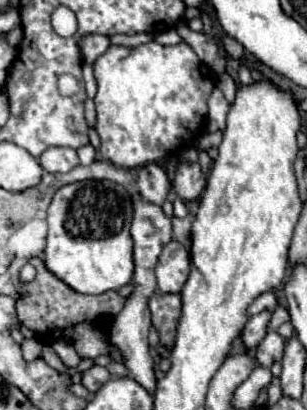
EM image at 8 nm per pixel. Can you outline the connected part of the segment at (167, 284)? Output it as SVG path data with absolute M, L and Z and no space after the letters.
M169 242L157 262L155 276L161 294L179 294L189 276L189 252L179 242Z

